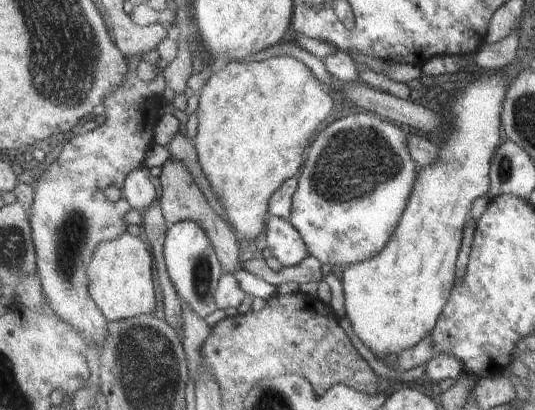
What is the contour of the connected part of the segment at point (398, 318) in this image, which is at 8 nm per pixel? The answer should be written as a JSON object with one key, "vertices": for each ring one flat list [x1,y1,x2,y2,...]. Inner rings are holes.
{"vertices":[[501,69,474,72,476,81,458,91,457,99,450,103,452,118,447,127,443,127,441,139,445,144,438,147,440,161,427,169,416,167,418,175,415,189,387,245,370,260,346,266,342,273,345,317,351,331,376,359,399,355,400,351,419,343,433,329,454,281,455,257,459,251,463,225,469,217,471,202,489,191,489,164,494,149,500,143,499,114,508,83,501,81]]}

